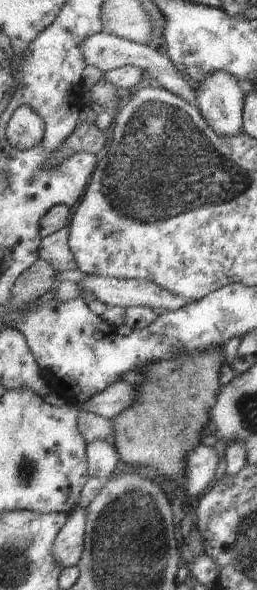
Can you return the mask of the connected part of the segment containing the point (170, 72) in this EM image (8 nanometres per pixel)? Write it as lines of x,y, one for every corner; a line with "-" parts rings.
111,32
99,33
94,37
88,38
82,45
82,49
86,56
86,63
96,66
102,74
110,73
115,69
127,65
138,66
143,72
147,71
149,75
153,76
162,85
163,89
170,90
182,96
198,108
198,96
196,95
195,83
179,72
167,53
160,54
157,49
150,48
148,45
134,43

